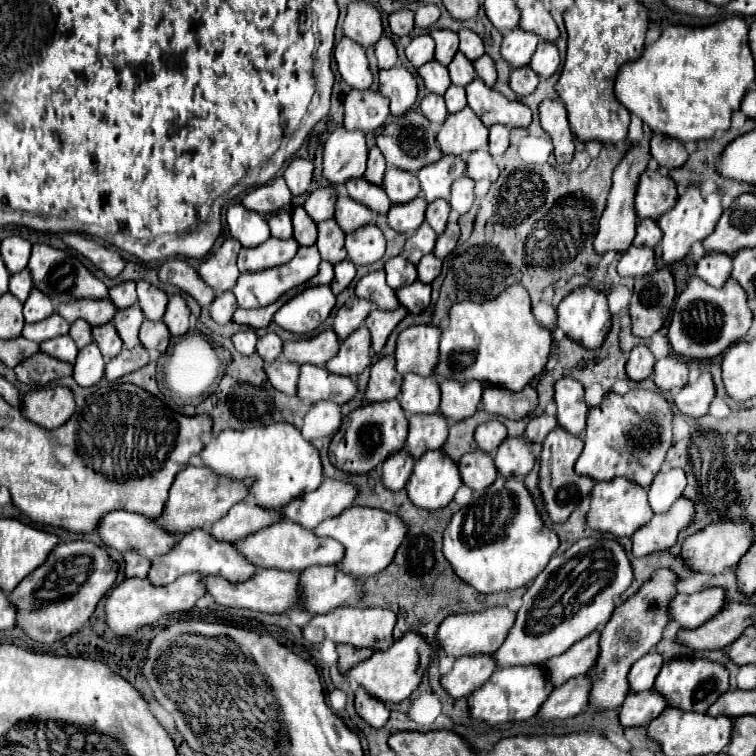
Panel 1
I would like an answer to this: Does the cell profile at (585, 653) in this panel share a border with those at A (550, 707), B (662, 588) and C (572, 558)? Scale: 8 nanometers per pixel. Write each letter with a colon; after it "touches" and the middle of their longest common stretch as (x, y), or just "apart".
A: touches (569, 679)
B: touches (597, 653)
C: touches (568, 648)

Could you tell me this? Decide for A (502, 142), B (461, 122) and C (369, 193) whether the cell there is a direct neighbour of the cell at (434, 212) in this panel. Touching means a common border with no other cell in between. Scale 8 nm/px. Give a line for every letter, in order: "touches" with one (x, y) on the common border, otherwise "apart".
A: apart
B: apart
C: apart

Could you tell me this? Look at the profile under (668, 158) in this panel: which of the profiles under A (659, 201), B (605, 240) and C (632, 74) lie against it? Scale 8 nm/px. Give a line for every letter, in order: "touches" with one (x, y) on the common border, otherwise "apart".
A: touches (660, 167)
B: touches (648, 148)
C: touches (669, 137)

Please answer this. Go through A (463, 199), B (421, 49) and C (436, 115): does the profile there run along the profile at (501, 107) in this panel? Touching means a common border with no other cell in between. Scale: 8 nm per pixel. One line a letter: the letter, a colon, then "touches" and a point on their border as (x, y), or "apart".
A: apart
B: apart
C: apart

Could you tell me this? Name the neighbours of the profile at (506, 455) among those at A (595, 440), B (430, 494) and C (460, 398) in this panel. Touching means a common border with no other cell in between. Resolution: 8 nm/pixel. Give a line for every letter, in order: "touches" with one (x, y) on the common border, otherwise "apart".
A: apart
B: apart
C: apart

